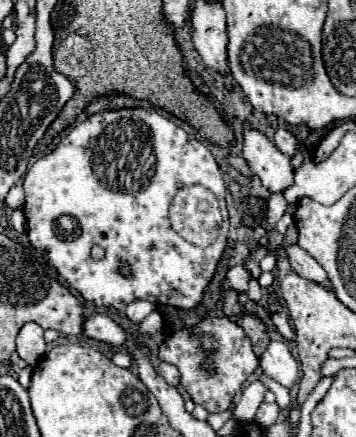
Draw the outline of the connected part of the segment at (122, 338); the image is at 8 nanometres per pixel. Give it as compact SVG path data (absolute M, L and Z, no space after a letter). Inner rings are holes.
M93 315L85 319L85 335L115 347L123 347L129 339L129 333L107 315Z

